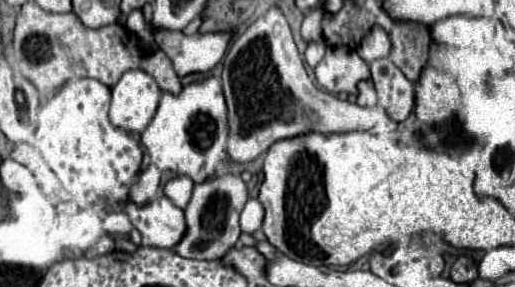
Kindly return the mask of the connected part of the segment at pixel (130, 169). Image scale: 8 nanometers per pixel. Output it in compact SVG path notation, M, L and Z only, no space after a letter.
M74 79L68 81L38 113L36 147L50 165L50 169L58 175L64 189L76 197L80 207L90 207L100 197L106 197L108 201L126 201L128 187L138 179L142 149L128 131L116 129L108 121L108 107L110 107L108 85L102 85L96 79Z

